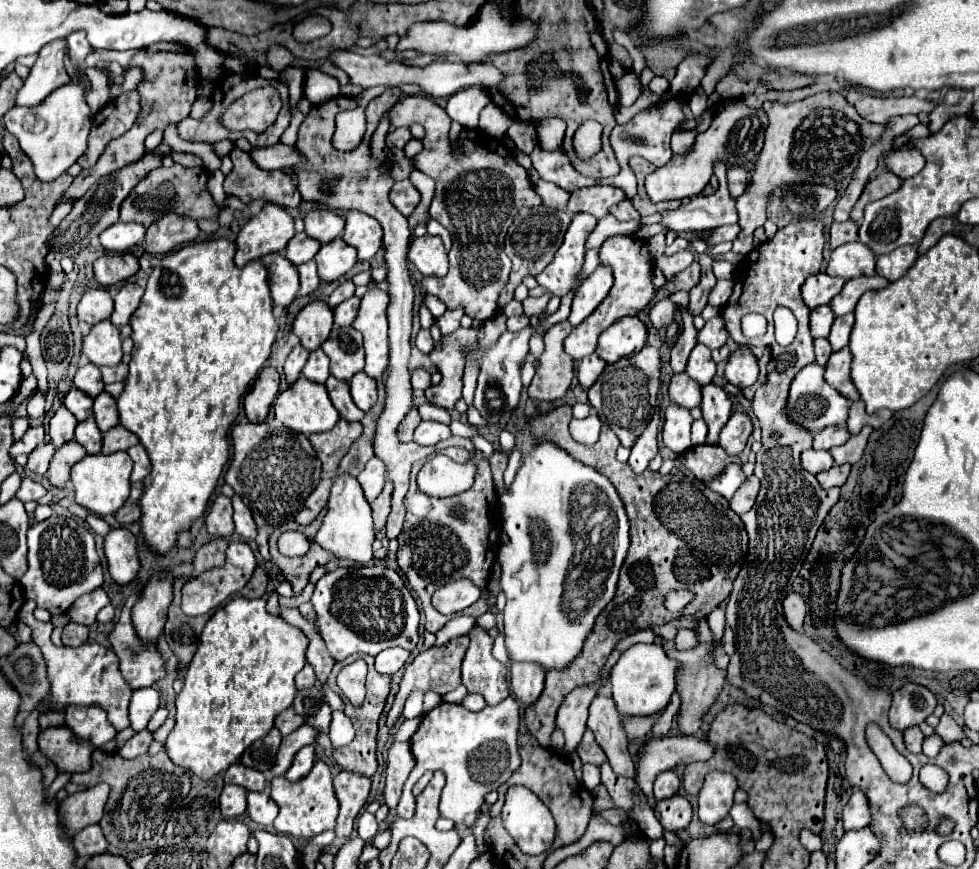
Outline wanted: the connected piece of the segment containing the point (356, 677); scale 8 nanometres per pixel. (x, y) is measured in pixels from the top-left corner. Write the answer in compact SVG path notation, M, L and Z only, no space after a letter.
M363 658L351 662L345 666L337 676L337 686L343 690L343 694L351 700L353 706L361 706L365 698L365 676L367 676L367 664Z

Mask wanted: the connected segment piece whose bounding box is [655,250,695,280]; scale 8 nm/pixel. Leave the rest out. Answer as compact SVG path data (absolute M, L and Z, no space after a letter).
M681 250L681 252L673 254L673 256L661 256L655 262L655 266L665 274L667 280L673 280L675 274L681 272L681 270L685 270L687 266L691 266L693 260L695 260L695 256L689 250Z

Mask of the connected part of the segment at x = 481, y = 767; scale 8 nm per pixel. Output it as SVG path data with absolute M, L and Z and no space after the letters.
M505 698L497 706L485 706L479 712L471 712L461 704L441 702L429 714L423 716L417 732L411 736L411 752L415 758L415 768L411 770L403 794L397 806L399 818L411 818L416 810L416 798L411 792L413 784L423 776L423 772L441 770L447 778L441 796L441 816L461 824L469 812L479 812L485 802L485 794L497 790L505 784L511 774L519 768L519 704L515 698Z

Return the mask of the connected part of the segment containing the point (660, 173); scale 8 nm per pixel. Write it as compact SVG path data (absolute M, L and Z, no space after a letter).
M735 98L735 102L725 102L723 110L715 114L709 130L697 134L695 146L687 156L673 156L665 166L657 168L653 174L645 178L645 190L649 198L653 202L693 198L709 184L709 178L713 176L713 164L717 160L727 162L727 166L743 166L753 162L763 148L763 136L767 124L769 118L763 108L759 110L749 108L743 98Z

